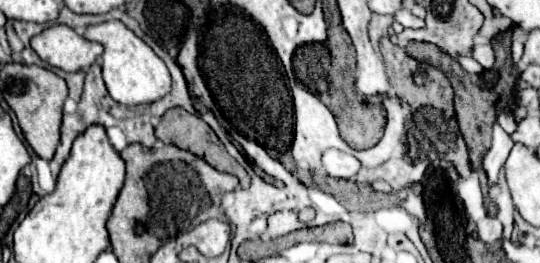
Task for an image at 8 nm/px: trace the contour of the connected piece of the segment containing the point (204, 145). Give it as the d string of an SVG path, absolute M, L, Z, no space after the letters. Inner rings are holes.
M176 107L176 109L166 111L166 113L162 115L158 127L156 127L156 137L158 137L162 143L174 143L176 147L186 149L186 151L190 151L190 153L202 157L206 163L210 163L210 165L212 165L214 169L218 169L218 171L236 175L236 177L240 179L240 187L248 187L248 185L250 185L250 175L244 171L244 167L238 165L236 159L232 159L232 157L226 153L226 149L224 149L224 145L220 143L220 139L216 137L216 133L214 133L200 117L188 113L186 109Z

